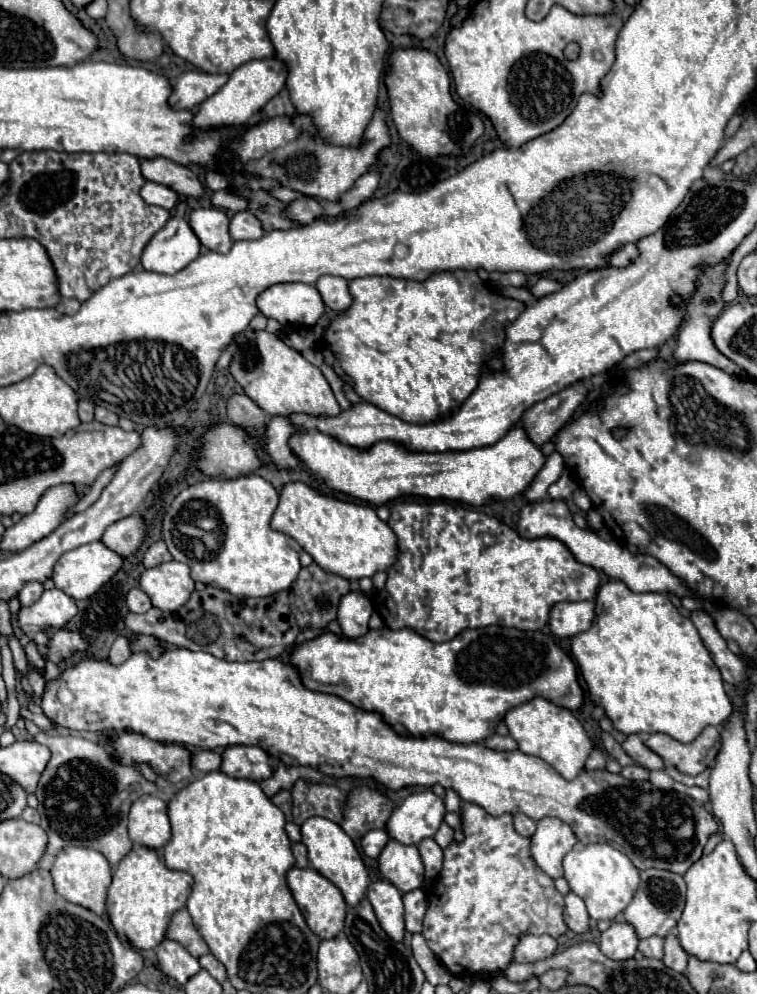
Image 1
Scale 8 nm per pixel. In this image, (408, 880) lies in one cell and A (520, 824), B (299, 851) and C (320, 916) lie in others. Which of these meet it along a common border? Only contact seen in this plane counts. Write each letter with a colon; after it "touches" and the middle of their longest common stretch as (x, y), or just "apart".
A: apart
B: apart
C: apart

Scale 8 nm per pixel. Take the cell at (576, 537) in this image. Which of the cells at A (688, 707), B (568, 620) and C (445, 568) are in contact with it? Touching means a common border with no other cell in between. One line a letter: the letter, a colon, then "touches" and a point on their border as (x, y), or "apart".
A: touches (634, 590)
B: apart
C: touches (560, 542)

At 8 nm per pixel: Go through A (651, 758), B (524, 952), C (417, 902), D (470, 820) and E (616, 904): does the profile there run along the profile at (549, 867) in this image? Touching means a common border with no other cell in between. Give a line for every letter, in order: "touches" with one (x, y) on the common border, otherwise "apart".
A: apart
B: apart
C: apart
D: touches (536, 863)
E: touches (564, 857)

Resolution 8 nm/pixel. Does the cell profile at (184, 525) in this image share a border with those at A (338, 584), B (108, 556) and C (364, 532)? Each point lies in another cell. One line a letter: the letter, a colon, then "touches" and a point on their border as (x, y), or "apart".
A: touches (295, 578)
B: apart
C: touches (281, 530)

